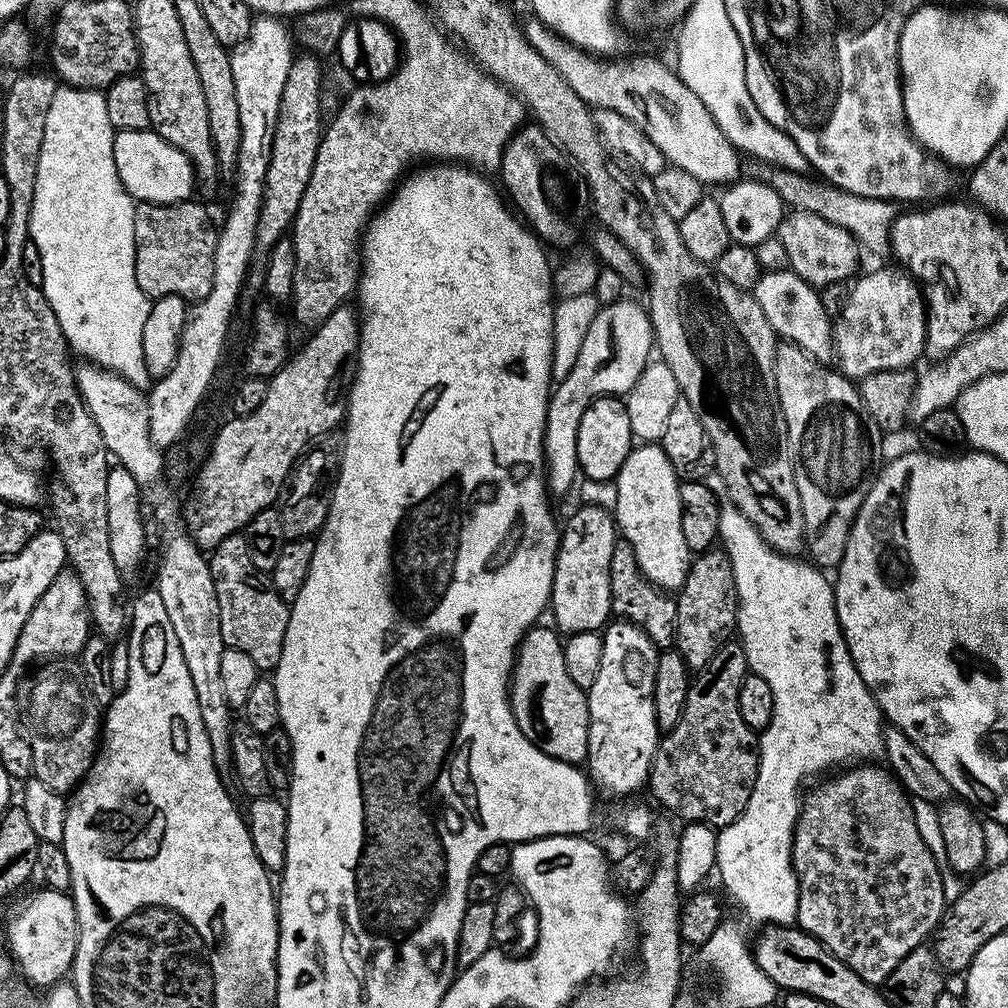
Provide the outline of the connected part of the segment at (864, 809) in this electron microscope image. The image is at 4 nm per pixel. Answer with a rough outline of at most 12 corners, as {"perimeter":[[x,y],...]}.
{"perimeter":[[887,767],[803,793],[796,924],[880,986],[944,880]]}

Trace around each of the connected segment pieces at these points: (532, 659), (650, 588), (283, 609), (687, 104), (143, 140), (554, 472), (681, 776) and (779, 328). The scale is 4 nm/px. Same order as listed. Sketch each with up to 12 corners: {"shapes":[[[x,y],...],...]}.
{"shapes":[[[555,627],[524,634],[508,682],[518,730],[550,758],[588,759],[585,689]],[[617,539],[610,606],[658,650],[675,645],[678,606]],[[242,534],[208,564],[224,647],[261,673],[282,658],[289,605]],[[538,18],[530,44],[671,167],[728,186],[741,153],[652,56],[597,58]],[[151,130],[117,131],[114,166],[133,200],[193,195],[192,163]],[[621,298],[596,313],[549,395],[546,487],[577,483],[578,422],[623,397],[654,352],[652,321]],[[723,644],[661,735],[647,787],[730,826],[758,778],[744,645]],[[764,272],[754,295],[781,341],[833,359],[833,317],[797,272]]]}

